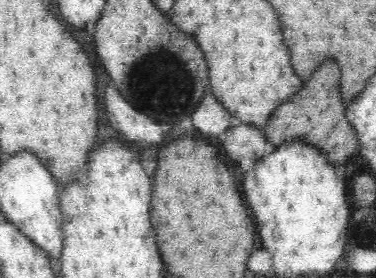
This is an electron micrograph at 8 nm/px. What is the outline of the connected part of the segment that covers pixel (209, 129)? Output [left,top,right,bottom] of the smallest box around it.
[192,90,232,138]

